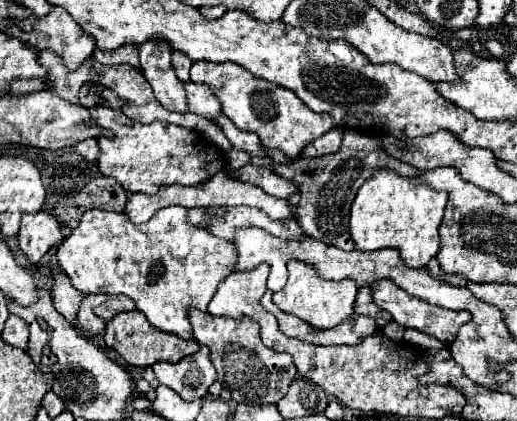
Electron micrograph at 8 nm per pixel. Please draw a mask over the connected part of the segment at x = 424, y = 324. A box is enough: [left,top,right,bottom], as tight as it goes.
[372,279,472,345]

